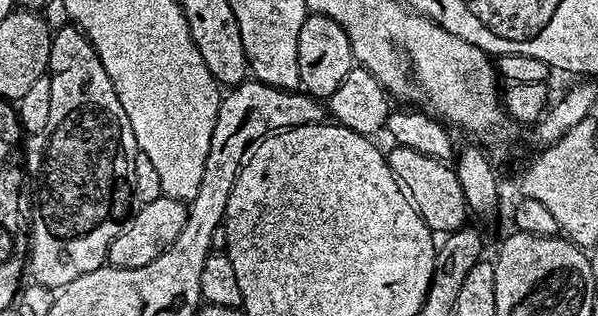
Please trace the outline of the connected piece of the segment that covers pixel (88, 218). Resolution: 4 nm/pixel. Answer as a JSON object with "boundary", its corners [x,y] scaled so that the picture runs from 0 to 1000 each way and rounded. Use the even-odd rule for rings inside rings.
{"boundary":[[[115,76],[87,104],[79,234],[89,304],[82,380],[69,418],[50,427],[42,449],[42,538],[60,589],[52,715],[48,703],[48,867],[70,905],[104,911],[129,886],[129,873],[142,873],[142,861],[174,839],[189,759],[212,725],[222,687],[222,532],[232,459],[222,392],[216,392],[216,367],[209,367],[209,342],[196,316],[189,253],[182,253],[182,228],[169,203],[169,177],[162,177],[156,139],[130,82]]]}

